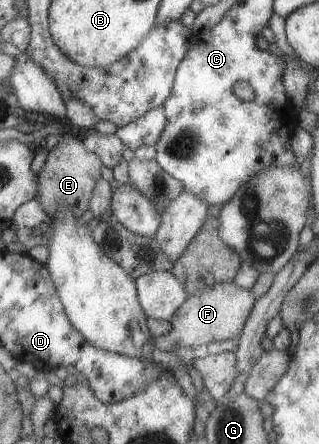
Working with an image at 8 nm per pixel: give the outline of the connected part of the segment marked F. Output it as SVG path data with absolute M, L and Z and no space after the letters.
M234 282L201 287L189 294L171 317L171 330L167 334L154 337L154 345L159 350L169 352L178 348L206 346L216 340L237 340L256 300L250 290L242 289Z

